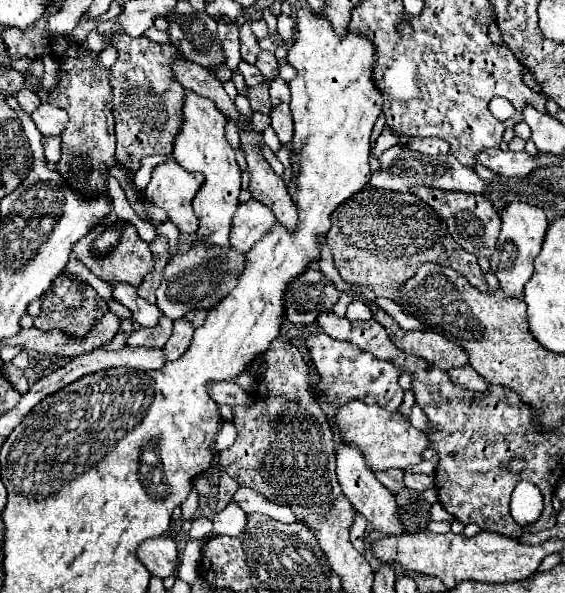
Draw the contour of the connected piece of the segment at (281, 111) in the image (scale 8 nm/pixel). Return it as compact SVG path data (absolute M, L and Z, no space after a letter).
M288 104L274 106L270 112L270 118L272 118L272 128L278 134L280 142L290 144L290 140L292 140L292 114L290 114Z

